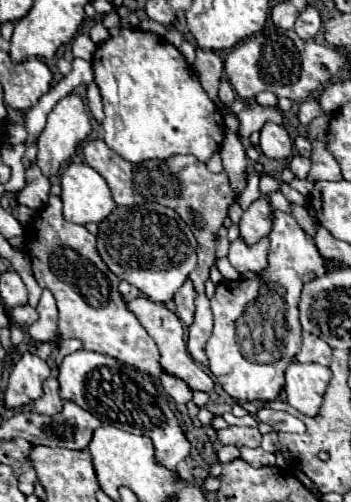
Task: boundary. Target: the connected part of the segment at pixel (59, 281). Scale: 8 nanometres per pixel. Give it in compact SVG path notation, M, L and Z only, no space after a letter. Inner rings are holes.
M50 197L46 207L40 211L40 215L26 227L24 249L32 261L32 271L34 271L36 281L40 283L40 287L48 289L56 299L58 313L60 313L56 341L76 337L82 341L84 349L106 353L106 355L122 361L128 367L134 367L154 379L160 379L164 369L160 365L160 351L158 351L154 339L146 333L146 329L140 325L140 321L134 317L134 313L126 307L126 301L118 291L120 279L114 273L110 273L110 269L102 261L102 257L96 249L96 237L86 227L68 223L62 217L62 199L60 197Z

